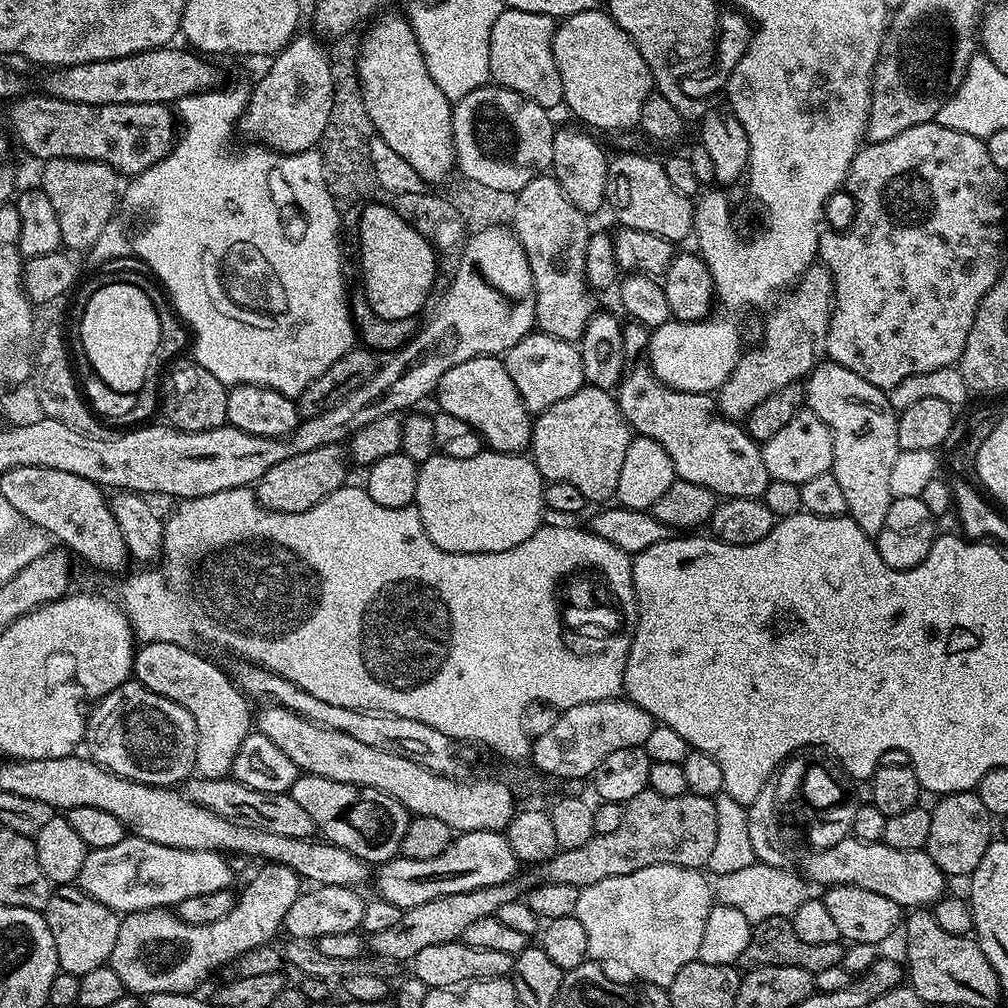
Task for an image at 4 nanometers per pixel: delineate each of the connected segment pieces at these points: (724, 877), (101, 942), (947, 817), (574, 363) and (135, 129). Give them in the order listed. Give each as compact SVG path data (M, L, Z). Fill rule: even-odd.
M755 862L742 870L717 875L714 880L715 899L726 906L734 906L734 910L739 910L752 924L762 922L766 918L790 918L798 910L798 906L802 906L802 902L809 899L810 892L803 875L795 876L788 871L787 867L775 868L769 864Z
M64 886L57 894L49 895L42 911L44 920L54 934L54 950L58 954L60 971L75 976L90 974L90 970L105 967L109 963L116 941L117 913L100 904L92 896L76 886Z
M975 791L949 792L941 795L936 808L931 809L930 838L926 849L928 857L944 871L945 877L967 877L982 862L988 845L994 839L992 823L994 817L982 804L982 799Z
M533 330L514 342L514 346L503 353L502 359L506 374L510 374L510 382L514 382L529 413L545 412L554 406L554 402L562 402L562 398L570 398L570 394L585 387L580 350L571 340L554 338L545 332Z
M25 94L13 101L11 101L10 107L12 108L8 112L8 120L10 123L12 123L12 132L11 135L14 137L16 135L16 140L18 143L21 144L22 147L25 148L26 151L29 152L32 156L37 156L38 160L40 162L46 161L46 160L58 160L60 158L70 158L71 160L93 160L94 162L98 162L99 164L105 164L106 166L110 166L115 172L120 173L121 177L124 178L131 178L134 176L137 176L138 174L142 174L146 169L148 169L150 166L154 166L158 161L160 161L162 158L166 158L168 156L168 153L172 151L173 144L176 143L178 139L178 124L177 121L174 119L174 112L171 107L167 104L107 104L106 106L86 106L82 102L66 102L65 100L59 100L58 98L54 98L53 96L49 96L47 94L39 94L40 96L31 96L31 94Z

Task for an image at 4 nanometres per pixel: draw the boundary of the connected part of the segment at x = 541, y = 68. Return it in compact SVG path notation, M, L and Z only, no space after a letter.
M504 8L494 30L490 30L490 77L499 87L522 94L530 102L549 110L564 103L562 78L554 62L554 34L558 24L546 14Z

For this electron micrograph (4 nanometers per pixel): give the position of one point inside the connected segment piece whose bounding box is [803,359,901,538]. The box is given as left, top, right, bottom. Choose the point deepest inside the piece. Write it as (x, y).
(862, 423)

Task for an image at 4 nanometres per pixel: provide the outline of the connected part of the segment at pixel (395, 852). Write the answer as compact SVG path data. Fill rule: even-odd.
M301 774L296 779L290 795L302 809L310 814L315 831L334 846L350 850L369 866L385 864L401 855L410 813L394 798L373 788L354 786L346 782L330 782L330 778L318 778Z

